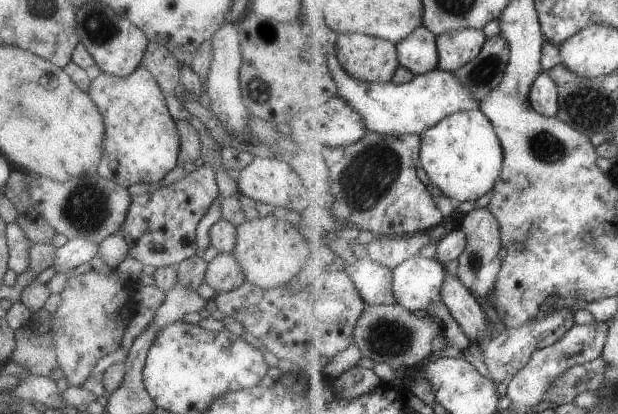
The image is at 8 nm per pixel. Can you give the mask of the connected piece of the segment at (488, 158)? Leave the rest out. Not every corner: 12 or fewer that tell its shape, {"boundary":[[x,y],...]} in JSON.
{"boundary":[[482,110],[420,136],[421,166],[465,202],[503,172],[498,129]]}

